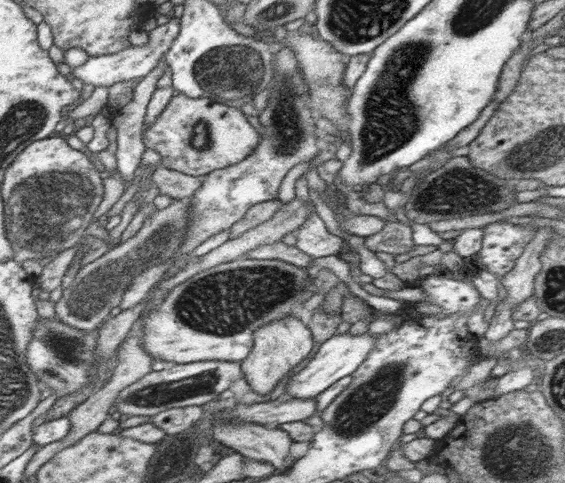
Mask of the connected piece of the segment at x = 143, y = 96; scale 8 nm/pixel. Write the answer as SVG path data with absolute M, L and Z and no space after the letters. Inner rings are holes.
M165 56L159 59L159 64L150 72L147 73L140 84L135 87L132 101L121 109L121 115L112 119L112 128L115 132L117 140L117 150L115 156L117 159L117 170L120 173L120 178L126 181L126 185L130 186L132 179L134 179L134 171L138 169L142 153L147 148L143 142L142 133L144 133L142 126L145 120L147 105L151 101L152 95L156 92L157 86L155 85L159 78L168 71L169 67L165 62Z

